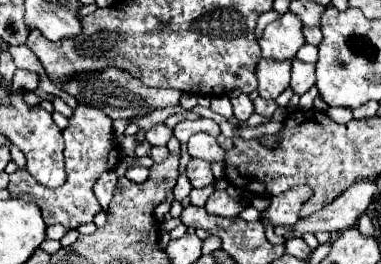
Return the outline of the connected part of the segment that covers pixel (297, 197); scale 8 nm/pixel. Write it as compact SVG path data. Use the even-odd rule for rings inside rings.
M294 187L282 195L270 199L270 207L262 213L262 221L278 225L294 225L298 221L298 211L302 203L310 199L310 187Z

